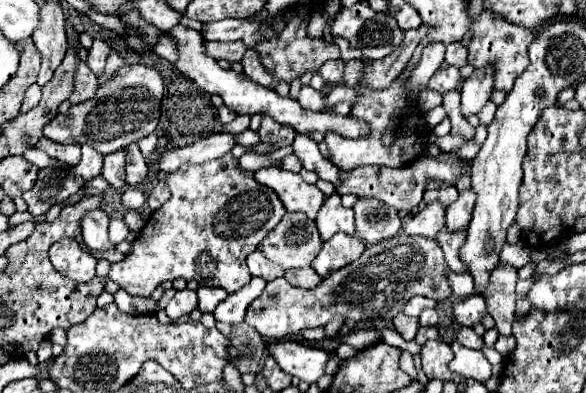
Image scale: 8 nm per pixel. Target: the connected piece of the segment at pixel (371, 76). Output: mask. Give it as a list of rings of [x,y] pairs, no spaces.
[[[422,24],[418,29],[410,29],[404,33],[404,43],[400,45],[400,51],[394,55],[388,55],[380,61],[366,61],[366,73],[362,77],[362,83],[372,89],[386,89],[390,83],[402,73],[406,63],[410,61],[416,45],[424,35],[430,33],[430,27]]]

